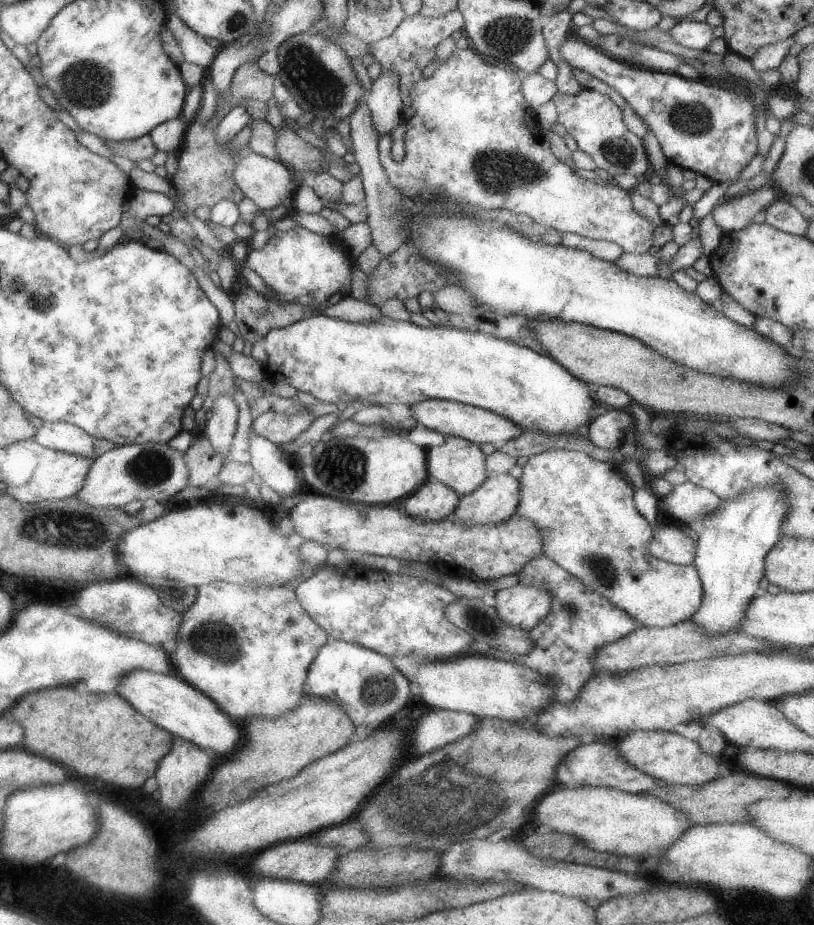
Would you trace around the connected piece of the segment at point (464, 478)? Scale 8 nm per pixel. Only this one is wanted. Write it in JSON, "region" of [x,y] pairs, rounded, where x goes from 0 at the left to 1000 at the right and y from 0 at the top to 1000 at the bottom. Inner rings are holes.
{"region":[[[549,472],[542,481],[523,485],[523,504],[527,517],[547,523],[563,536],[579,534],[601,512],[596,506],[597,493],[588,486],[586,479],[576,478],[566,472]]]}

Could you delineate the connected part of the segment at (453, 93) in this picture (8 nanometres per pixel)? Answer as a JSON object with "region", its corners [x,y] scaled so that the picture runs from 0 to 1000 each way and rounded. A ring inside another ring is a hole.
{"region":[[[561,10],[537,19],[525,19],[516,15],[500,16],[475,41],[451,49],[461,67],[466,67],[467,78],[475,76],[488,80],[490,102],[507,102],[512,117],[510,123],[498,130],[496,169],[493,174],[485,175],[479,171],[479,147],[464,149],[467,176],[479,199],[498,216],[504,215],[515,222],[527,214],[527,208],[537,205],[554,218],[561,218],[566,227],[620,225],[633,232],[645,231],[657,241],[688,252],[699,251],[724,259],[748,261],[759,264],[768,274],[795,272],[801,266],[800,252],[803,244],[780,229],[768,205],[752,196],[746,201],[738,201],[713,192],[679,168],[672,152],[662,148],[661,141],[655,137],[655,121],[640,102],[640,85],[630,72],[598,69],[581,52],[574,51],[557,54],[557,58],[542,71],[537,71],[529,82],[517,80],[520,74],[534,65],[534,52],[539,44],[558,34],[566,32],[569,24]],[[512,104],[525,106],[520,106],[515,112]]]}

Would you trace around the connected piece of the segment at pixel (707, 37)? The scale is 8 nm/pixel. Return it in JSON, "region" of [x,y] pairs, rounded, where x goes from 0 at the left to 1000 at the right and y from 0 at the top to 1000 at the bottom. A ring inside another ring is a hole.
{"region":[[[833,22],[830,26],[818,36],[824,39],[824,43],[829,48],[837,48],[842,52],[851,52],[851,54],[867,54],[869,49],[876,39],[873,38],[875,28],[866,23],[842,23]]]}

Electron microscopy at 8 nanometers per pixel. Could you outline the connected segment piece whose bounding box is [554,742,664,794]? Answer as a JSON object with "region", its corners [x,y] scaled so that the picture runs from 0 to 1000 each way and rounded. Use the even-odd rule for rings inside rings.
{"region":[[[713,803],[692,817],[681,831],[684,849],[694,852],[721,849],[724,851],[757,852],[770,858],[787,858],[797,857],[802,852],[816,849],[811,843],[805,843],[795,837],[787,837],[785,832],[780,832],[778,828],[765,824],[753,803]]]}

